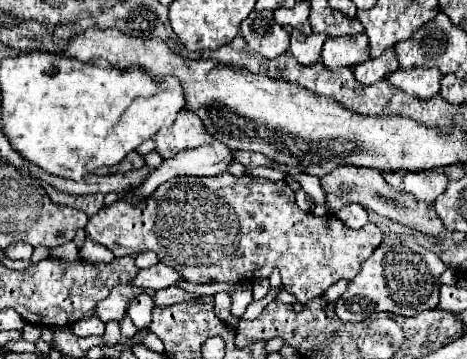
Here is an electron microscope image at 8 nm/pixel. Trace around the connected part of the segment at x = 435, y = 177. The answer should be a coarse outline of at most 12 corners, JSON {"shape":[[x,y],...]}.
{"shape":[[404,174],[404,190],[432,204],[448,186],[446,174]]}

